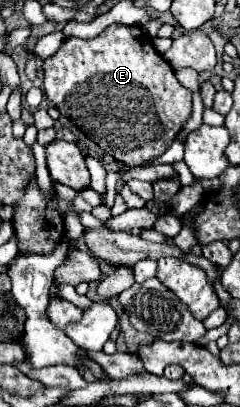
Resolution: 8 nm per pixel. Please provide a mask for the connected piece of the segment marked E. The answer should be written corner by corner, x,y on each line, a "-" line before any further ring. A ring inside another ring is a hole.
111,24
93,40
67,38
61,48
43,62
47,100
99,148
123,166
143,166
161,156
191,116
191,90
181,86
175,72
157,54
151,38
139,26

